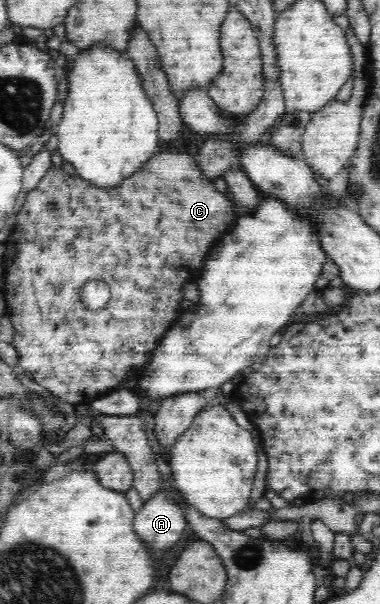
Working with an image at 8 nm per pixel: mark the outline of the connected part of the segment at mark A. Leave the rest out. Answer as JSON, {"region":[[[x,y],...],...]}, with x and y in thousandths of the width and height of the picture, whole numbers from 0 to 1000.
{"region":[[[424,811],[379,831],[350,858],[355,882],[400,917],[426,917],[463,901],[489,869],[476,838]]]}

